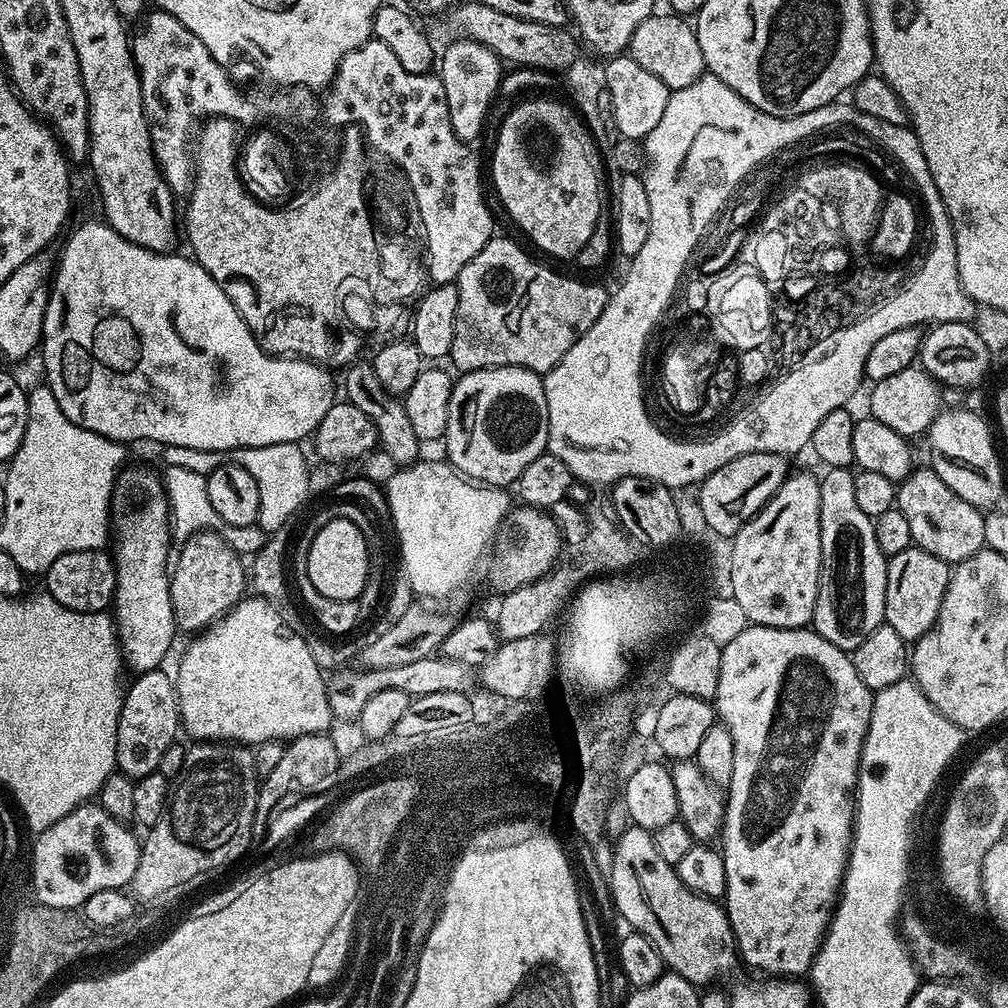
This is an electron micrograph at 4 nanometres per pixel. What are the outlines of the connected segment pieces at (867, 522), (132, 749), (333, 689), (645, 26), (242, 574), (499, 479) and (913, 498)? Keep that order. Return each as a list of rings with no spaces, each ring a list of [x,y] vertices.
[[[851,467],[828,468],[825,473],[825,476],[819,477],[822,558],[820,559],[820,589],[814,606],[811,627],[822,638],[826,638],[826,642],[850,654],[856,649],[856,640],[852,640],[852,636],[840,636],[840,632],[836,632],[836,616],[832,616],[832,596],[828,596],[828,588],[832,588],[832,584],[828,584],[828,580],[832,580],[832,564],[836,564],[836,536],[840,536],[840,532],[852,532],[852,536],[856,536],[856,540],[864,544],[864,552],[868,552],[868,548],[872,548],[874,538],[874,520],[873,517],[862,514],[862,510],[858,510],[858,501],[854,499],[854,472]]]
[[[164,670],[142,672],[135,679],[122,696],[116,743],[117,769],[131,778],[157,771],[162,754],[177,739],[176,728],[178,732],[181,727],[175,679]]]
[[[433,654],[400,668],[370,669],[361,667],[357,670],[358,672],[336,670],[326,680],[328,706],[336,720],[355,721],[362,714],[362,706],[366,706],[366,702],[370,702],[370,698],[374,698],[374,694],[378,694],[378,690],[403,688],[412,698],[425,696],[426,694],[448,692],[452,668],[460,668],[463,665],[462,662],[454,662],[453,660],[447,660],[445,656]]]
[[[653,14],[634,30],[626,52],[654,78],[659,78],[669,90],[690,86],[700,76],[705,75],[706,69],[702,58],[702,46],[698,46],[695,27],[685,17],[679,14],[659,16]]]
[[[219,531],[198,532],[194,536],[187,537],[183,544],[184,549],[181,550],[177,560],[175,557],[175,571],[170,576],[172,609],[176,627],[181,633],[199,634],[215,624],[221,616],[232,611],[235,604],[240,603],[246,592],[246,568],[245,565],[236,564],[232,569],[228,569],[232,559],[237,559],[238,553],[224,541]]]
[[[479,368],[465,372],[452,385],[450,418],[446,422],[442,447],[448,451],[447,463],[469,480],[490,488],[507,489],[534,462],[545,455],[548,446],[546,394],[541,373],[525,368]]]
[[[931,467],[913,469],[911,475],[899,483],[897,487],[896,506],[906,516],[906,522],[910,525],[913,543],[930,554],[934,554],[939,560],[949,564],[957,564],[968,557],[972,557],[981,548],[985,547],[985,515],[981,509],[973,507],[965,499],[959,498],[942,482]]]

